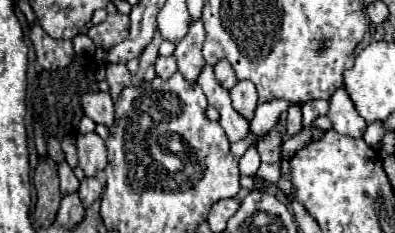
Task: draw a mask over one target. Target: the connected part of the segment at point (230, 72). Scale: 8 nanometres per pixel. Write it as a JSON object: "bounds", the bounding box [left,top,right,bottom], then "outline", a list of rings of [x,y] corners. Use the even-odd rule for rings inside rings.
{"bounds":[214,60,238,90],"outline":[[[218,60],[218,62],[214,64],[214,74],[216,74],[216,80],[218,80],[226,90],[230,90],[230,88],[238,82],[238,78],[236,78],[236,74],[234,74],[234,68],[228,64],[228,60]]]}

